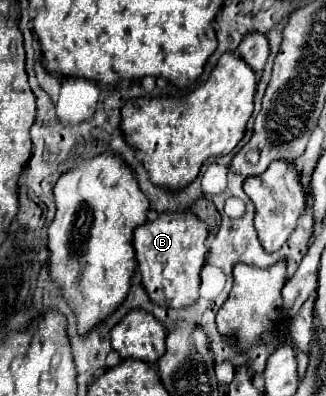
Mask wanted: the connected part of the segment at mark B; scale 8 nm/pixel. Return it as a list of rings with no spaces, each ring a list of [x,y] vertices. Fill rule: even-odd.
[[[174,212],[146,222],[134,232],[134,250],[142,286],[150,300],[164,308],[188,308],[198,300],[200,270],[206,260],[208,226],[190,212]]]

